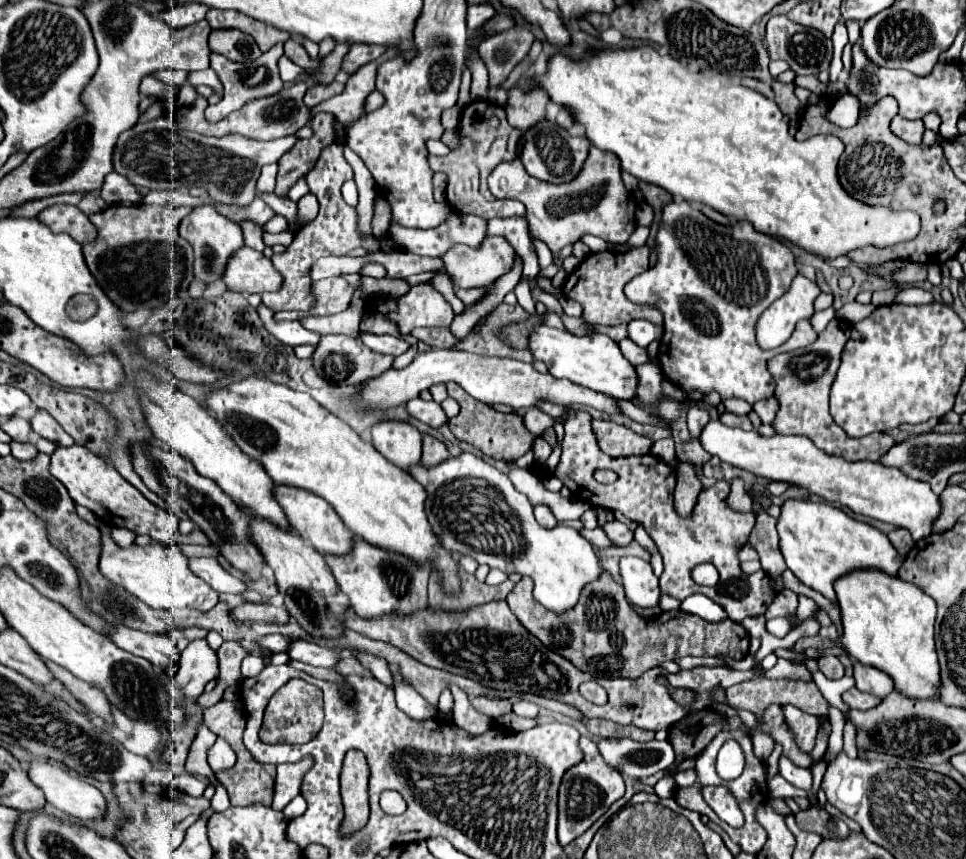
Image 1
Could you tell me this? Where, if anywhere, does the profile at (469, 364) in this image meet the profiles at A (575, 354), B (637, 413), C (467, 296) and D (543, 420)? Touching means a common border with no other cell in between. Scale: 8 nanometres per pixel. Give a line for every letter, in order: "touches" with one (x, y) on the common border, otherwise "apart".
A: touches (582, 386)
B: touches (619, 406)
C: apart
D: touches (529, 407)

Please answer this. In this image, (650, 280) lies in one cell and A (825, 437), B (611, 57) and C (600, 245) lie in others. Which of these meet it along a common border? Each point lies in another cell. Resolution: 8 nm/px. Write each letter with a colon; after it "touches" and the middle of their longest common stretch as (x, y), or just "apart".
A: touches (785, 352)
B: touches (757, 230)
C: apart

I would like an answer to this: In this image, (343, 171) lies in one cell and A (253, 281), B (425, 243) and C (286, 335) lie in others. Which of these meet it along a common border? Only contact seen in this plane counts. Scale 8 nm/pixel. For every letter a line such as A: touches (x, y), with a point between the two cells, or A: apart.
A: touches (280, 274)
B: apart
C: touches (267, 307)

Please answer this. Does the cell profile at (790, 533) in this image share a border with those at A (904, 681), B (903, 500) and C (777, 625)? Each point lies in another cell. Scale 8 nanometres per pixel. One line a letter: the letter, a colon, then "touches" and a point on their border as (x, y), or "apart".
A: touches (857, 570)
B: touches (829, 503)
C: apart

